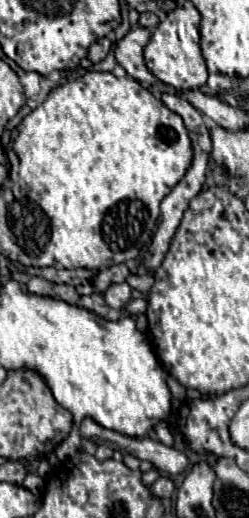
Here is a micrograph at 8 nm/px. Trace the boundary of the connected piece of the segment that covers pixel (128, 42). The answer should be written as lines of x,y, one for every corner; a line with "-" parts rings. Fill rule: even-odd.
136,26
132,28
118,44
116,44
116,62
128,72
130,78
138,80
142,86
150,86
154,84
154,76
148,72
146,64
144,64
144,56
142,50
148,44
152,32
144,26

